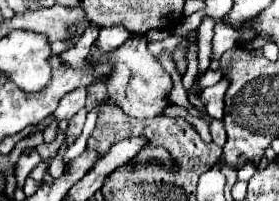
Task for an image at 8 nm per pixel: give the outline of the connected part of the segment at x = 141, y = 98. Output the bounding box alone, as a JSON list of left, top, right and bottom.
[87,35,173,119]

